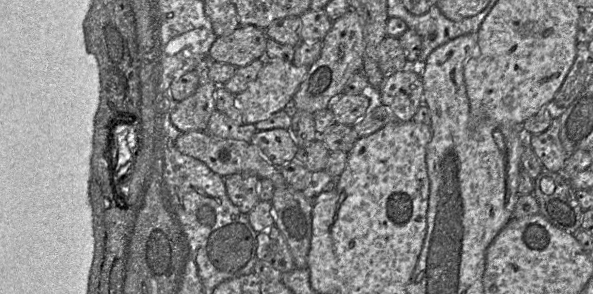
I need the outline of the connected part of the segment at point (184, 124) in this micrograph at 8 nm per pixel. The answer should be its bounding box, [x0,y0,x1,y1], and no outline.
[171,59,217,132]

